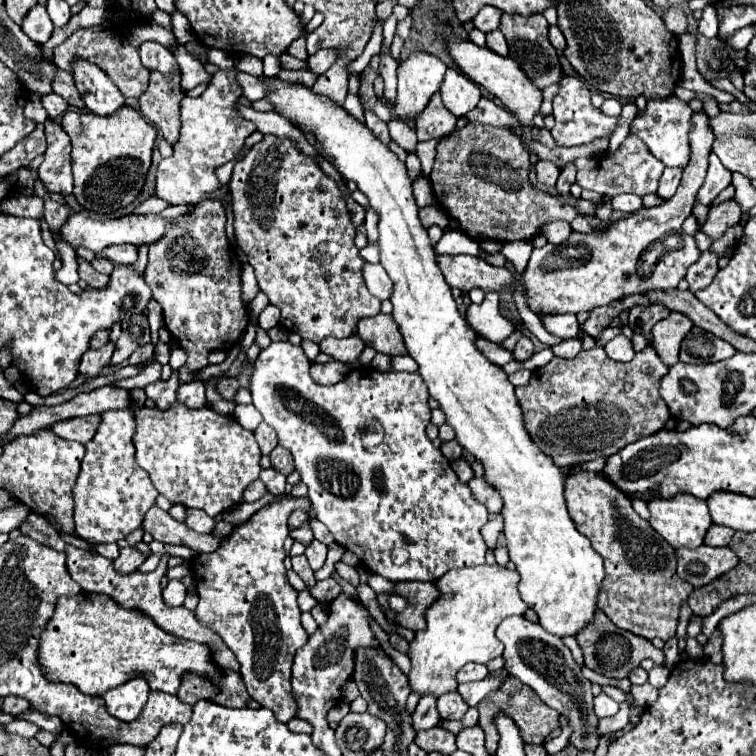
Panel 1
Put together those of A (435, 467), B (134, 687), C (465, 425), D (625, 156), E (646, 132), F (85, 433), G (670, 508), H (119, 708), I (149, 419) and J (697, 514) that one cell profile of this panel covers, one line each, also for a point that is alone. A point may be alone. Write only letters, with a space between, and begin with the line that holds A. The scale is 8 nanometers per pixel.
A
B H
C
D
E
F
G J
I

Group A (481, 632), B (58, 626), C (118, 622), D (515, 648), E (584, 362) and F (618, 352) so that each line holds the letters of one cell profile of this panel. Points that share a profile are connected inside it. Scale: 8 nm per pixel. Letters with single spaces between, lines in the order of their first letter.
A
B C
D
E
F

